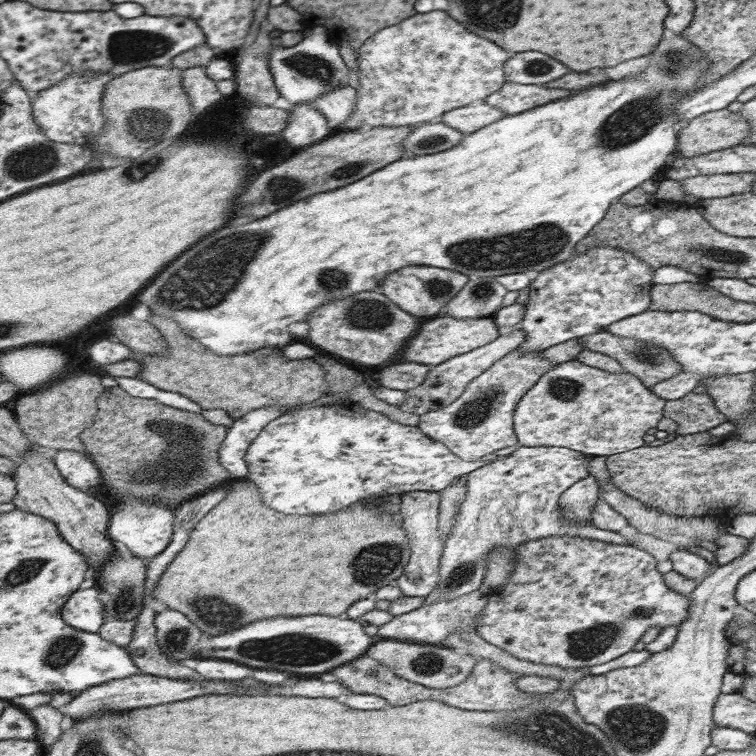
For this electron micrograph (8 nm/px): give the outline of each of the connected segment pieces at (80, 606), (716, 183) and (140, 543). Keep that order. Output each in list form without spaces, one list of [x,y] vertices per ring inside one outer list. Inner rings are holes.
[[[80,588],[71,595],[62,610],[67,624],[79,631],[100,633],[105,620],[105,608],[99,600],[99,590]]]
[[[753,173],[711,174],[677,180],[684,193],[698,199],[722,198],[751,190]]]
[[[121,501],[116,503],[118,511],[113,514],[109,536],[114,542],[121,542],[131,550],[133,555],[144,559],[154,559],[162,554],[174,539],[175,510],[151,506],[143,501]]]

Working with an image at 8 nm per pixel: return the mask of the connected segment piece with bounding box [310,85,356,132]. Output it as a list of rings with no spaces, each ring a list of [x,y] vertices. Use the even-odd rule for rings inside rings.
[[[348,85],[337,86],[310,102],[311,106],[326,117],[333,132],[349,118],[355,103],[356,92]]]

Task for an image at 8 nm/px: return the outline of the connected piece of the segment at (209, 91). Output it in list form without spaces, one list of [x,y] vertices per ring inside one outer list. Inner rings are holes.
[[[209,61],[206,64],[201,66],[194,66],[193,68],[184,69],[184,84],[187,88],[187,95],[190,98],[190,103],[194,104],[194,113],[195,116],[199,116],[199,114],[203,114],[207,108],[210,108],[215,104],[215,102],[219,102],[221,98],[223,98],[223,94],[219,92],[219,88],[217,88],[216,80],[213,80],[207,73],[206,68],[207,64],[211,64]]]

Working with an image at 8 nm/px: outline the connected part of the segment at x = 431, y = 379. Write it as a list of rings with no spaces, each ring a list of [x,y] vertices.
[[[514,326],[511,333],[500,336],[492,340],[489,344],[474,348],[473,351],[462,355],[454,356],[453,359],[446,360],[445,363],[430,365],[430,370],[423,383],[417,387],[404,390],[404,401],[396,405],[396,408],[403,412],[410,412],[419,416],[429,411],[439,410],[448,404],[451,404],[465,390],[465,387],[473,378],[479,376],[486,368],[489,368],[494,362],[503,358],[509,351],[517,349],[519,344],[525,338],[524,332],[519,326]]]

